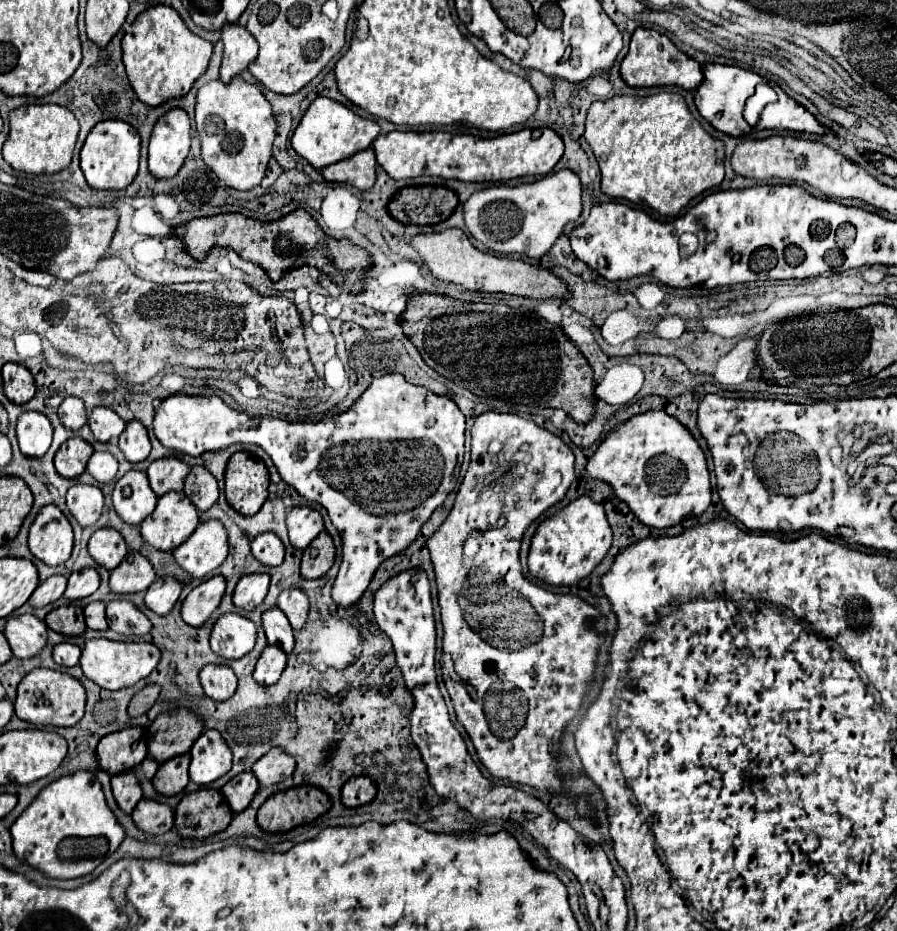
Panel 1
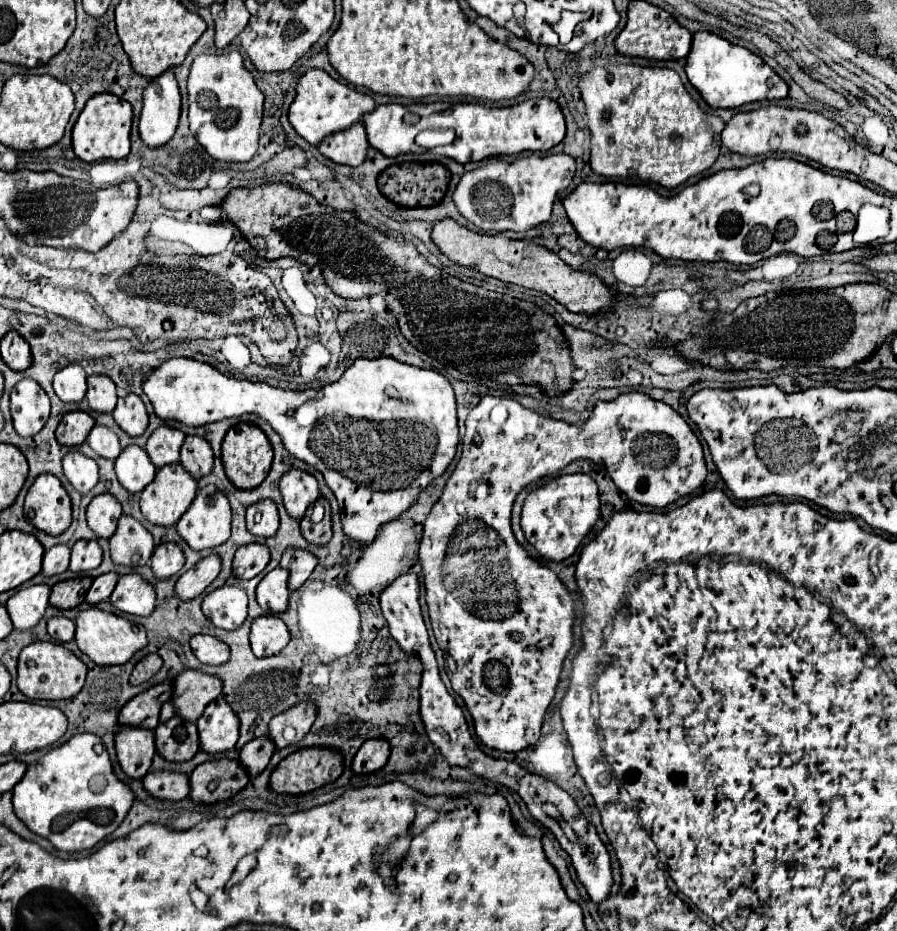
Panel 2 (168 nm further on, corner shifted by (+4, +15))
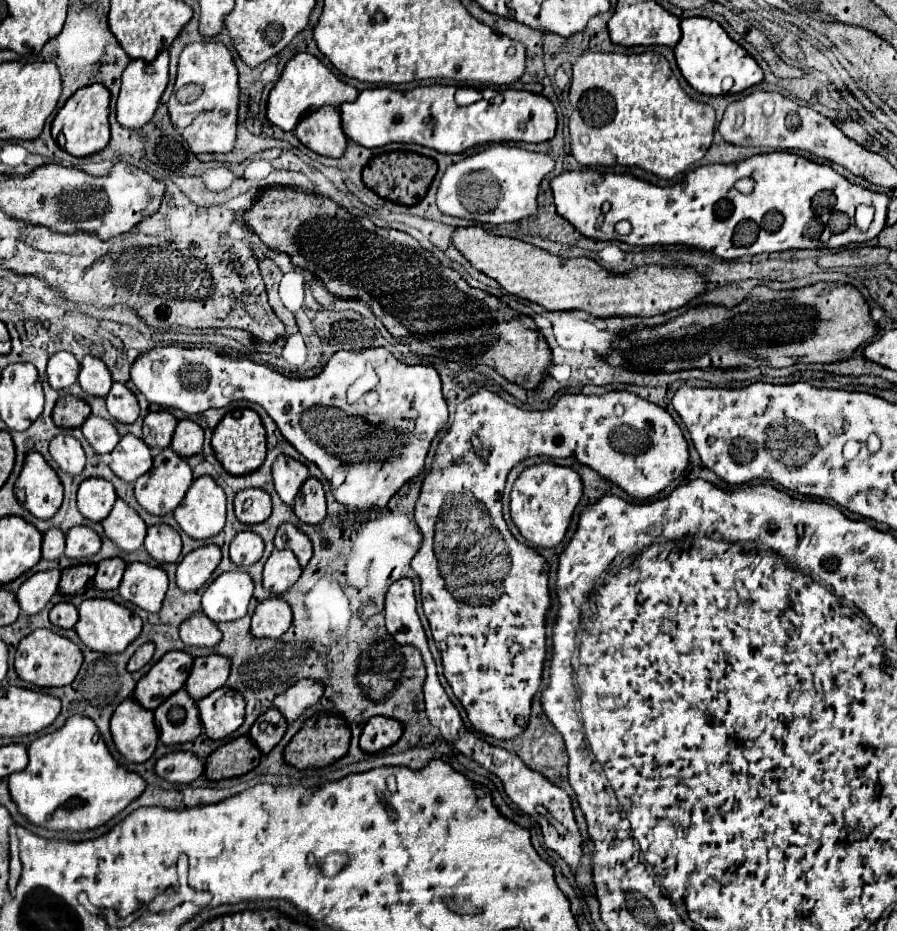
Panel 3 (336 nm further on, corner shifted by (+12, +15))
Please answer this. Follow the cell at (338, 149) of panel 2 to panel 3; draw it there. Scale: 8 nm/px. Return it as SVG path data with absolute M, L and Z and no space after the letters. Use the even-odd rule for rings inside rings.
M317 108L309 112L295 126L295 136L309 150L331 158L339 158L347 146L337 108Z

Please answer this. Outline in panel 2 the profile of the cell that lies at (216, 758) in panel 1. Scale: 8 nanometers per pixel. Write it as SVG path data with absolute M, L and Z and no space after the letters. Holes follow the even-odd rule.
M221 698L213 700L203 716L197 720L199 744L207 754L227 752L237 744L239 738L239 718Z

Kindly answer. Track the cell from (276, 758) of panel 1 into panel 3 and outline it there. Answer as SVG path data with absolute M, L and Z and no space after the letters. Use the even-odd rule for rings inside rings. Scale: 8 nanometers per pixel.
M299 680L291 688L287 688L287 692L279 694L273 700L273 704L281 710L281 714L287 718L287 722L295 722L297 716L305 708L313 706L321 696L323 696L323 684L319 684L315 680Z

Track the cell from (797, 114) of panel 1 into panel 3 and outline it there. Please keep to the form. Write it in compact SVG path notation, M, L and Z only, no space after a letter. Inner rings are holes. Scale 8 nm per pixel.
M685 18L681 20L681 40L673 48L677 66L683 78L701 94L737 94L749 86L755 86L763 80L763 72L759 64L735 42L727 36L727 32L719 26L719 22L711 18Z

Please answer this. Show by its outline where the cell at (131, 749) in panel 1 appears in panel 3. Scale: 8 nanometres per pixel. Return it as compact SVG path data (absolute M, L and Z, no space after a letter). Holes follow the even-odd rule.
M173 650L163 656L139 682L133 692L135 700L143 704L143 708L155 710L163 700L183 688L189 672L191 672L193 656L183 650Z

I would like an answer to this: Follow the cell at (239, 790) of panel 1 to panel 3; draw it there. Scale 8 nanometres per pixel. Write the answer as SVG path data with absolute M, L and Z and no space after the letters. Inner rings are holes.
M271 706L263 716L259 716L259 720L253 724L251 732L249 732L249 738L261 748L261 752L271 752L279 740L283 738L287 730L287 720L283 720L281 712Z

